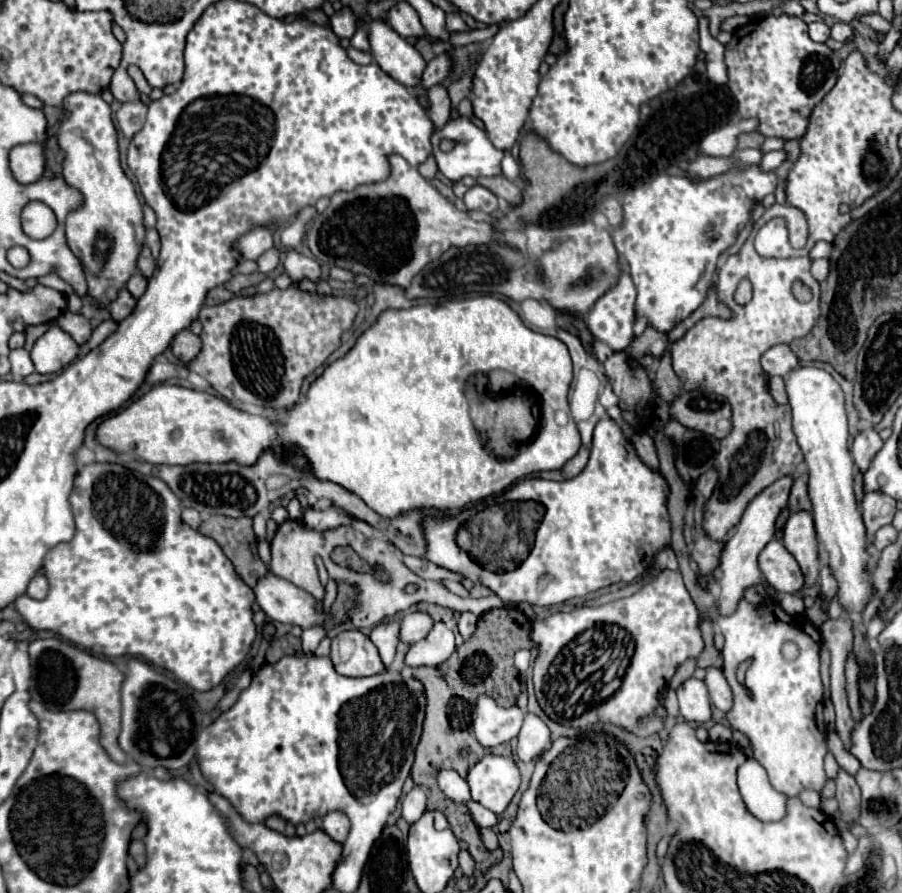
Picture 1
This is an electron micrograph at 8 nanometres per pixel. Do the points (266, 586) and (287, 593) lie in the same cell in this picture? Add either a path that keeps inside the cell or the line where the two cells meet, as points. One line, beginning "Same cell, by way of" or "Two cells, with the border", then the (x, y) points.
Same cell, by way of (277, 588)

